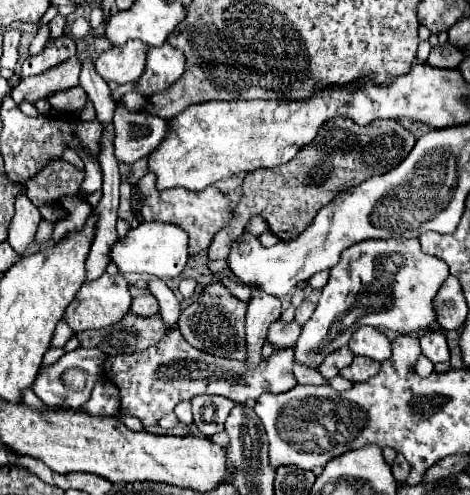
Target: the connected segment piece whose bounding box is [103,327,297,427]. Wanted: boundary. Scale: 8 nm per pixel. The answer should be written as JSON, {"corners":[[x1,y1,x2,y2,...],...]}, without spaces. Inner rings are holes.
{"corners":[[177,327,169,329,161,339,161,345,145,349,141,353,117,355,105,361,105,377,119,387,121,413,141,419,145,427,157,425,157,421,171,413,177,403,189,401,195,395,223,395,235,403,257,399,261,393,285,393,297,385,291,369,293,349,275,351,269,361,263,361,255,369,245,369,241,361,215,357,191,347]]}

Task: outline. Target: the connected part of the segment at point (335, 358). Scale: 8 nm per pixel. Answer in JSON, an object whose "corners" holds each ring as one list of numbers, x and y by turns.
{"corners":[[341,347,341,349,329,353,329,355,325,357,325,361,323,361,321,365,317,365,317,371,319,371,325,379,331,379,331,377,339,375,339,371,341,371,343,367,347,367,351,361,353,361,353,353,351,353,347,347]]}

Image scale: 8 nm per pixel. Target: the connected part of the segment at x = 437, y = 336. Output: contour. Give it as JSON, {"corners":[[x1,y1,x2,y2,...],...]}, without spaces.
{"corners":[[429,331,421,335,421,353,433,363,449,361,449,349,441,331]]}

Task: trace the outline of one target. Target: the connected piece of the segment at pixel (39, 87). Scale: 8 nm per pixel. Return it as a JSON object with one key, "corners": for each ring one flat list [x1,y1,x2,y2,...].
{"corners":[[71,57,71,61,65,61,45,73,41,73,39,77,29,77,29,79,21,79,21,83,17,87,13,87,11,97,15,99,15,103,35,103,43,97,49,97,57,91,63,89,71,89,75,85,79,85,79,71,81,71,81,63,77,57]]}

